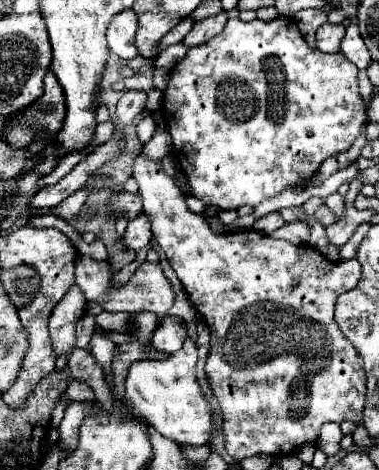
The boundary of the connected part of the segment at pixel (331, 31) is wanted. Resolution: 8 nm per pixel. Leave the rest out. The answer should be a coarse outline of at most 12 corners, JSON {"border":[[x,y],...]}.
{"border":[[321,25],[317,29],[317,49],[337,53],[343,25]]}

